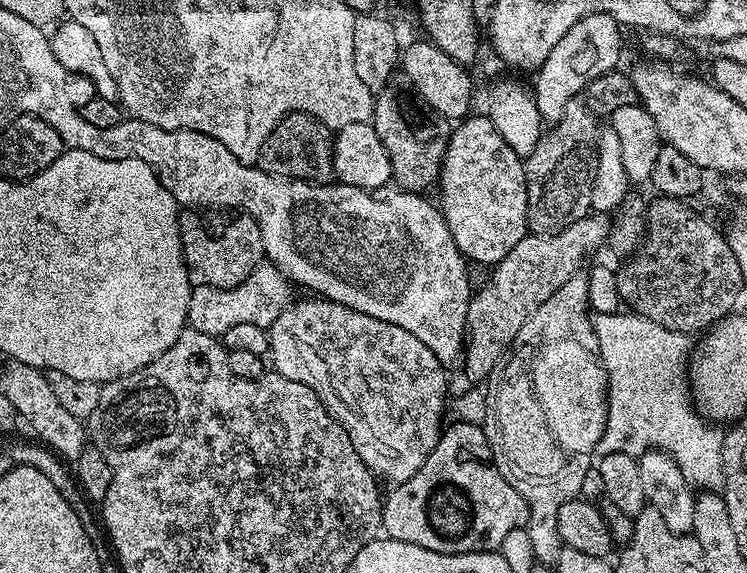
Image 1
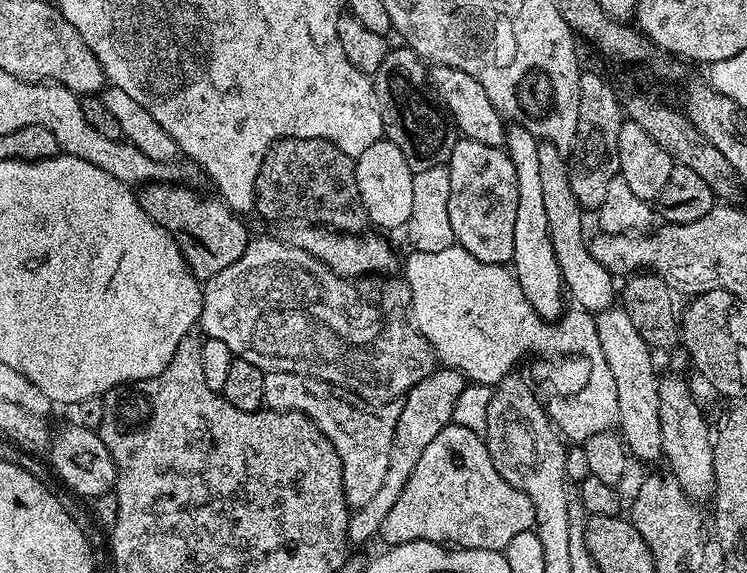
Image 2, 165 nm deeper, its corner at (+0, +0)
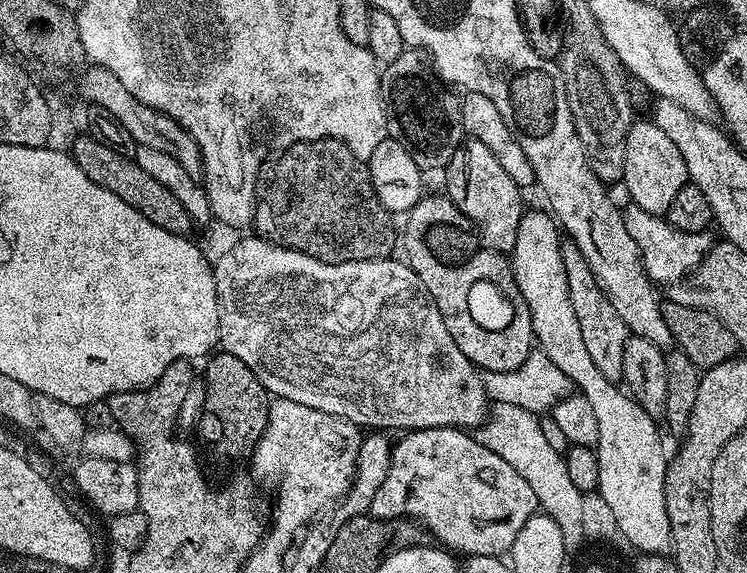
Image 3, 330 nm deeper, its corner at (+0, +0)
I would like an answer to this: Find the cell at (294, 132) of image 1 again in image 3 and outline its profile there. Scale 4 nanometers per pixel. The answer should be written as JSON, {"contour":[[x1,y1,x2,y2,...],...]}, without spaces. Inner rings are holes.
{"contour":[[304,140,302,143,285,148,279,154,265,160,256,179,255,205,254,228,259,235,263,236,265,240,272,240,276,244,293,248,302,254,310,254,310,258,318,258,318,262,341,264,342,262,358,262,359,260,386,260,395,253,392,251,398,248,398,224,396,228,395,222,392,221,395,220,393,213,388,212,386,206,382,206,382,202,378,202,378,194,374,190,374,182,370,178,367,163,358,159,354,150,350,150,350,146,346,146,341,140]]}

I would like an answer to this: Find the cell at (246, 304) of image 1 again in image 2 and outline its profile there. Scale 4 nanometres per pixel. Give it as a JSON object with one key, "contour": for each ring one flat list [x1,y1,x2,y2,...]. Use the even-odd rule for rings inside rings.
{"contour":[[249,239,246,250,238,262,233,262,231,266,226,266,222,274,214,274,203,285,202,291,202,310,198,321,198,328,207,338,218,338,218,342,226,342,230,346,233,357,237,360,245,360,254,366,258,366,265,373,272,371,296,372,298,375,313,377,319,381,327,382,331,387,337,390,343,390,352,396,359,398,364,404,376,406,376,404,388,404,391,400,399,401,405,392,411,390,418,382,422,382,430,373,435,372,438,367,436,353,432,351,431,346,418,334,418,330,413,326,411,319,406,315,406,306,411,305,410,290,403,279,397,278,389,284,384,284,380,288,380,297,377,300,371,300,368,296,363,296,355,288,353,281,347,276,334,274,318,258,306,254,306,250,295,248,290,242,284,244,280,240,256,240]]}

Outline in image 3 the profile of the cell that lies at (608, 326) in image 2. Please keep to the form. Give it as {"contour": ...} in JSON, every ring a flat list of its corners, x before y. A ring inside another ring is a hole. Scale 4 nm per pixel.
{"contour":[[565,243,561,250,561,258,566,270,570,303,574,306,575,317,578,318,587,353,608,380,619,381,623,377,622,350,630,335,628,328,622,322,622,318,618,318,614,306,610,306,606,294,598,286,586,258,582,258,582,250,578,250,578,246,574,243]]}

